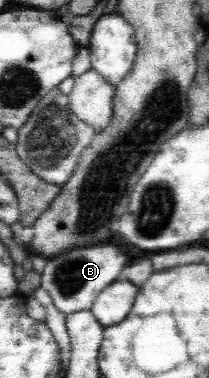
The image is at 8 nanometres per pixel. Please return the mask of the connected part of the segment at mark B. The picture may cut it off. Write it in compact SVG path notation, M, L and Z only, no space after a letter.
M94 243L92 246L72 248L46 259L40 285L50 294L57 312L67 316L72 312L90 310L98 294L118 279L124 265L126 265L126 255L110 243L104 245Z

